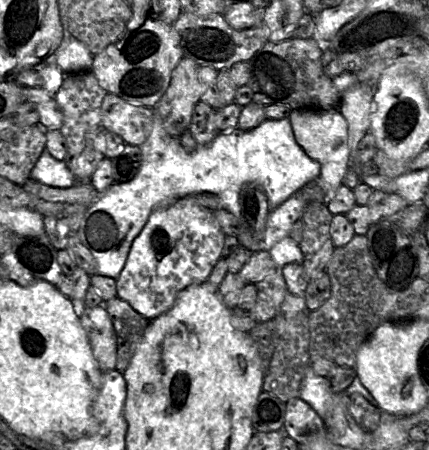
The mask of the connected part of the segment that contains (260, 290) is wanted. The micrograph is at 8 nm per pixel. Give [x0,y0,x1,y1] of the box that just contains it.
[249,266,288,323]

